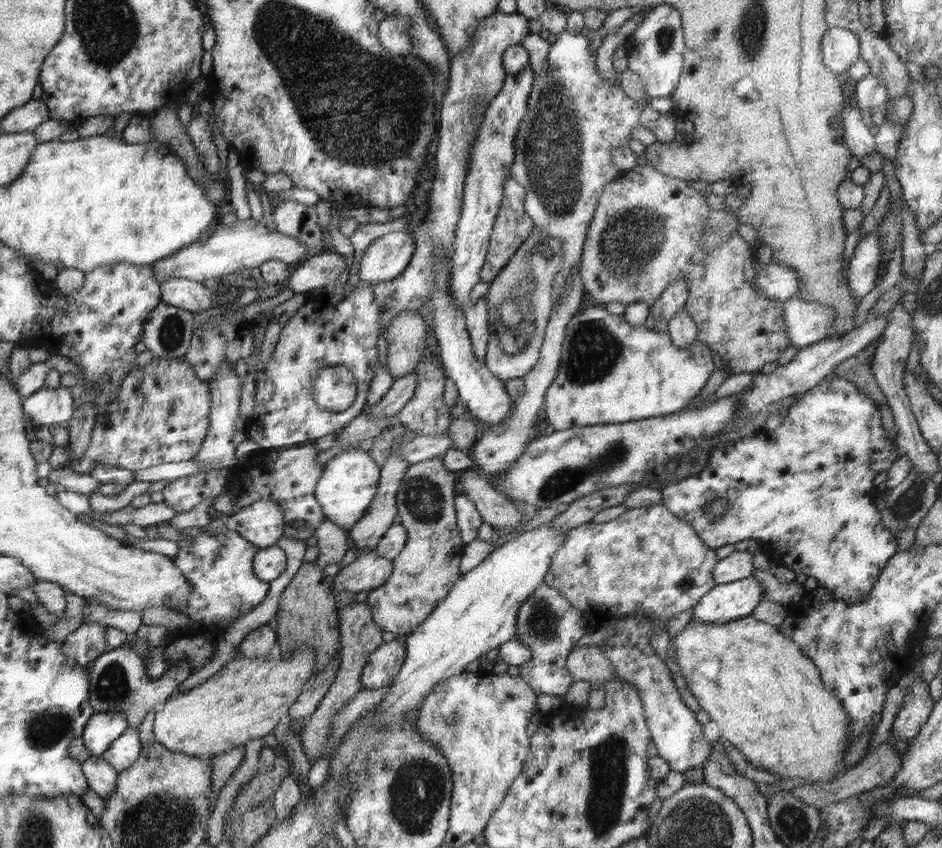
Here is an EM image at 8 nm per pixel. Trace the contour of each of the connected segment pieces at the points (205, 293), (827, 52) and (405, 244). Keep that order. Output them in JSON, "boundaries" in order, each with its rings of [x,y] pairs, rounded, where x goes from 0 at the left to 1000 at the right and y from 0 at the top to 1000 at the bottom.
{"boundaries":[[[[183,327],[169,334],[172,338],[172,355],[208,370],[225,362],[225,347],[215,334]]],[[[880,32],[873,45],[873,71],[874,74],[885,87],[896,91],[899,80],[913,67],[914,51],[909,40],[904,37],[892,33]]],[[[431,272],[416,274],[401,281],[386,297],[380,325],[382,334],[397,337],[426,327],[437,307],[439,283]]]]}

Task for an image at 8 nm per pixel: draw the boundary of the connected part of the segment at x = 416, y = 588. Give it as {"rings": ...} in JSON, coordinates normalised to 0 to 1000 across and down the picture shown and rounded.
{"rings":[[[470,535],[455,540],[442,547],[435,547],[431,563],[428,564],[421,583],[421,597],[425,607],[425,619],[432,627],[432,636],[425,653],[417,658],[418,675],[415,680],[399,696],[392,697],[387,711],[393,716],[397,733],[407,743],[420,749],[432,749],[439,745],[445,737],[461,722],[468,708],[472,708],[477,696],[489,680],[487,671],[488,658],[493,650],[489,627],[485,619],[482,586],[484,571],[482,558],[472,553]]]}

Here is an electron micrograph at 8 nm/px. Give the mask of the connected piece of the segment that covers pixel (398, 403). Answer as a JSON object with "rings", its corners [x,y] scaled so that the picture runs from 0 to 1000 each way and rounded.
{"rings":[[[433,441],[427,445],[420,445],[414,460],[406,468],[406,472],[397,479],[391,478],[392,487],[401,493],[416,493],[425,486],[429,478],[438,468],[442,459],[444,443],[442,441]]]}

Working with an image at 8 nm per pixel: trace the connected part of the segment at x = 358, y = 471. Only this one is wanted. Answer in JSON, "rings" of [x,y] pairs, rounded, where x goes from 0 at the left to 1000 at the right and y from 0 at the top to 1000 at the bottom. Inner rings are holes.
{"rings":[[[372,529],[363,532],[345,546],[344,564],[340,573],[334,573],[334,586],[344,592],[344,607],[347,613],[370,626],[383,614],[402,580],[402,564],[406,554],[395,542],[393,531]]]}

